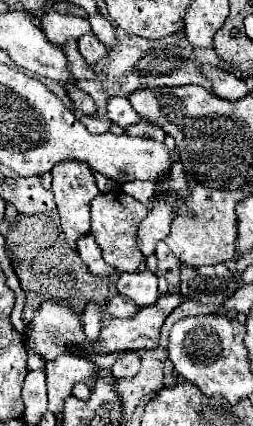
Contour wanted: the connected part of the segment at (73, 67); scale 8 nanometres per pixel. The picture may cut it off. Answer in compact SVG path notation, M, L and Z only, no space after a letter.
M71 38L66 42L66 46L62 46L66 58L68 58L68 70L70 74L74 76L74 80L90 80L94 76L92 72L92 66L84 62L79 50L78 50L78 40Z

